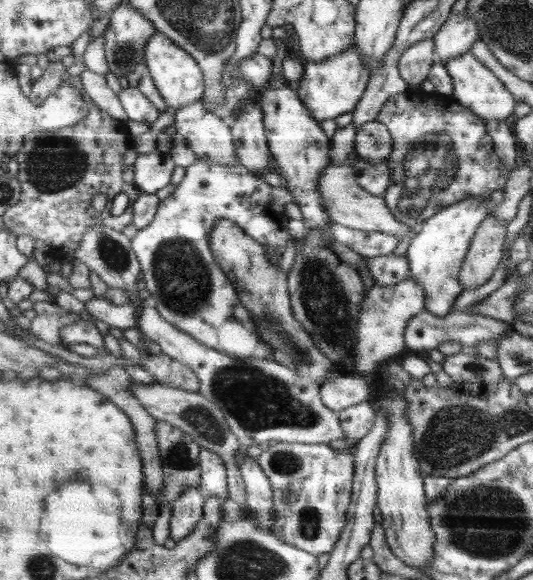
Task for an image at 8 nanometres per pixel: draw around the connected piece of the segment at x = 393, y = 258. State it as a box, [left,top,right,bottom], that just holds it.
[365,254,410,287]

